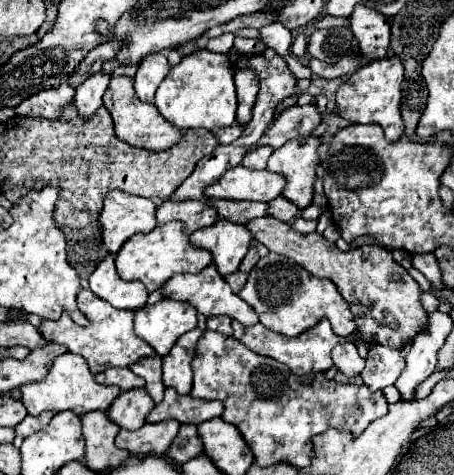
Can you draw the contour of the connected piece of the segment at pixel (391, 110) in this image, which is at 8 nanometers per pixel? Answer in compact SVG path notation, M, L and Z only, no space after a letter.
M390 56L364 64L344 84L340 84L336 92L338 114L348 122L356 124L380 124L382 130L386 132L386 138L396 142L404 134L404 122L400 116L402 80L404 80L404 64L400 56Z

